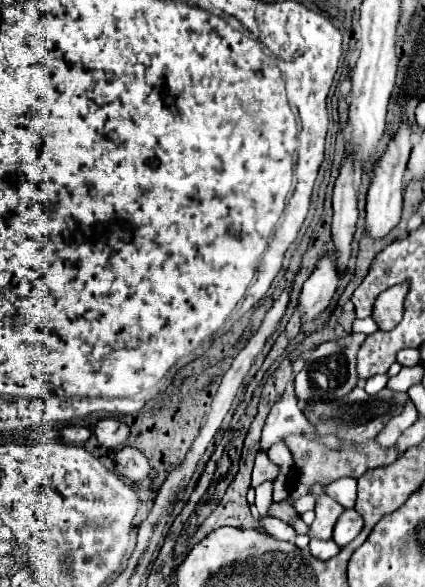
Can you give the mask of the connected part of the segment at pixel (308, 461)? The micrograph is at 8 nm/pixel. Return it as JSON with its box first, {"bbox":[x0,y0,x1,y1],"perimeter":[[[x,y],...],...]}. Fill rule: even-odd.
{"bbox":[269,386,407,524],"perimeter":[[[355,386],[347,396],[333,400],[333,402],[323,402],[323,400],[313,400],[305,406],[305,416],[307,420],[313,424],[315,428],[315,436],[327,436],[333,434],[335,438],[341,440],[341,448],[339,450],[331,450],[327,446],[323,446],[321,442],[317,442],[317,438],[307,434],[291,434],[287,436],[283,442],[287,444],[287,448],[291,450],[291,456],[295,460],[295,474],[297,478],[293,480],[295,486],[291,486],[291,494],[289,498],[285,498],[279,504],[271,504],[269,506],[269,514],[273,518],[283,520],[285,524],[293,524],[293,520],[299,516],[299,512],[293,508],[293,502],[305,494],[311,492],[311,488],[315,484],[331,484],[333,480],[341,478],[341,476],[351,476],[351,478],[359,478],[363,476],[367,470],[377,468],[377,466],[385,466],[397,460],[399,452],[397,446],[391,448],[383,448],[377,442],[377,432],[383,430],[383,426],[387,424],[389,418],[393,418],[395,414],[399,414],[407,402],[407,394],[405,392],[393,392],[389,388],[383,388],[377,396],[369,396],[363,386]]]}

